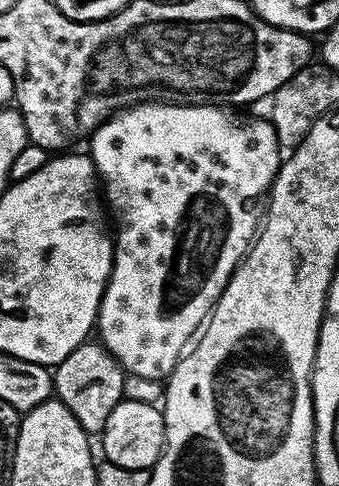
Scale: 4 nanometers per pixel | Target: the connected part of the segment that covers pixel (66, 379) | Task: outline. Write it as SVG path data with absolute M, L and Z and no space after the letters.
M88 341L77 345L77 349L73 349L73 353L69 353L69 357L54 368L53 378L54 398L61 400L65 409L81 421L81 429L85 429L88 436L98 436L105 429L105 421L109 421L109 413L113 413L115 406L123 399L123 366L102 343Z

